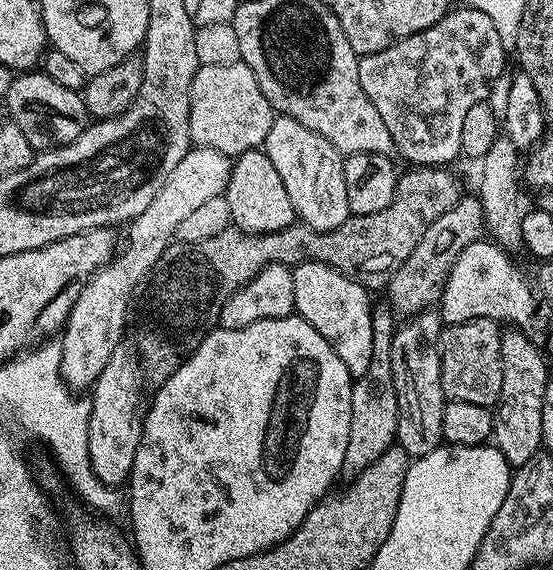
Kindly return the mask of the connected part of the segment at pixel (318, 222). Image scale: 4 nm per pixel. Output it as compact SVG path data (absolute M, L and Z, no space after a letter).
M278 115L268 129L264 144L268 161L272 161L288 197L292 201L295 216L317 231L331 231L350 218L348 189L344 189L344 156L320 133L312 133L308 125L300 125L287 115Z

